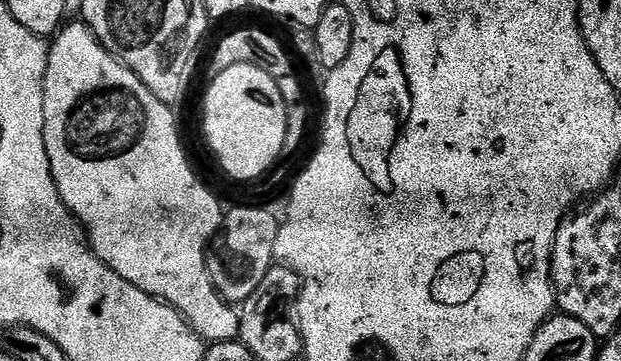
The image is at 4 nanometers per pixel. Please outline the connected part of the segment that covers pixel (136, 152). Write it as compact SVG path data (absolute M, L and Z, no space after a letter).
M68 22L65 23L58 32L56 32L48 49L48 65L46 66L46 82L44 83L44 137L46 138L46 154L50 158L50 166L52 167L52 173L54 174L54 182L60 191L62 202L72 211L73 216L75 216L76 219L84 225L86 239L92 251L95 252L96 256L102 262L106 262L106 266L113 268L126 282L130 282L134 286L138 286L138 290L142 290L146 294L150 294L154 299L162 300L172 308L178 309L181 316L188 321L188 324L192 327L192 330L197 332L197 334L200 335L200 337L202 337L205 341L215 342L218 340L234 340L237 339L240 334L240 313L235 307L230 306L228 301L223 300L220 297L218 290L214 286L214 282L208 273L208 250L216 233L219 232L222 227L222 211L220 212L220 204L216 201L215 194L212 193L211 190L208 189L198 177L196 177L196 172L192 169L192 164L188 161L187 154L184 153L184 144L180 141L180 128L176 125L176 116L172 112L175 111L173 111L169 105L163 104L159 98L156 97L154 93L152 93L152 91L150 91L150 89L148 89L146 85L144 85L143 82L140 81L139 78L125 66L125 64L123 64L121 60L114 59L111 54L109 54L107 50L100 45L98 38L95 34L93 34L93 32L91 32L90 29L88 29L87 24L83 22L70 24L70 22Z

